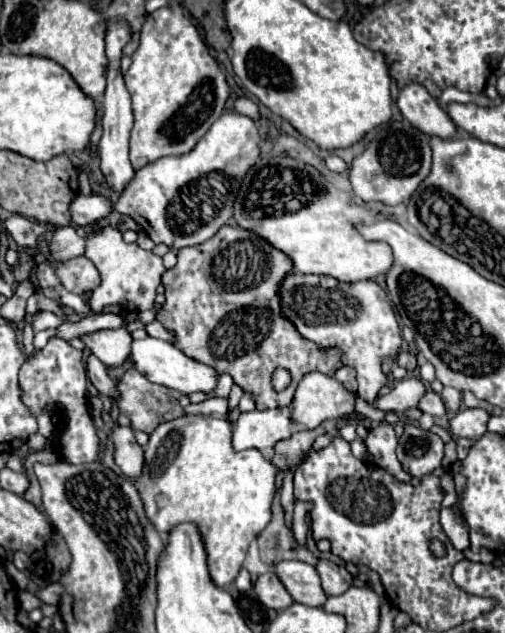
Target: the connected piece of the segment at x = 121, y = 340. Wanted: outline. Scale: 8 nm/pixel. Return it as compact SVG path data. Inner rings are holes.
M126 327L96 331L96 333L90 333L90 335L82 335L80 339L106 367L122 365L130 357L132 337L126 331Z

